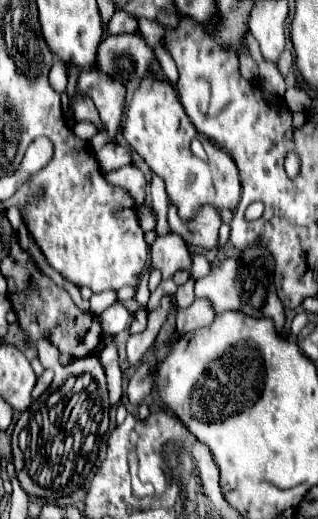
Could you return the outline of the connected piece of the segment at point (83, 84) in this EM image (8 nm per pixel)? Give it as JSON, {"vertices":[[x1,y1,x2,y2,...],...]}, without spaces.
{"vertices":[[79,70,75,90,81,96,93,98,101,116,105,116,111,110,111,136,115,136,119,132,119,124,121,124,121,116,123,116,125,88,99,70,93,70,93,72]]}

